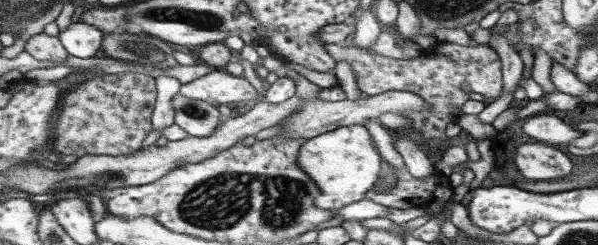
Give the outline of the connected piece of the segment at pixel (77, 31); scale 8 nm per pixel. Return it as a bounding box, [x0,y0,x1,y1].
[58,23,104,58]

